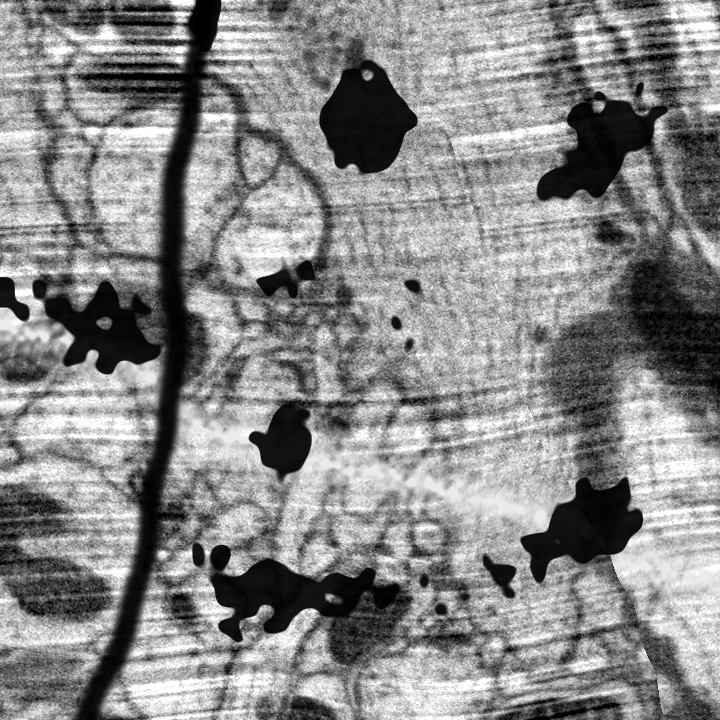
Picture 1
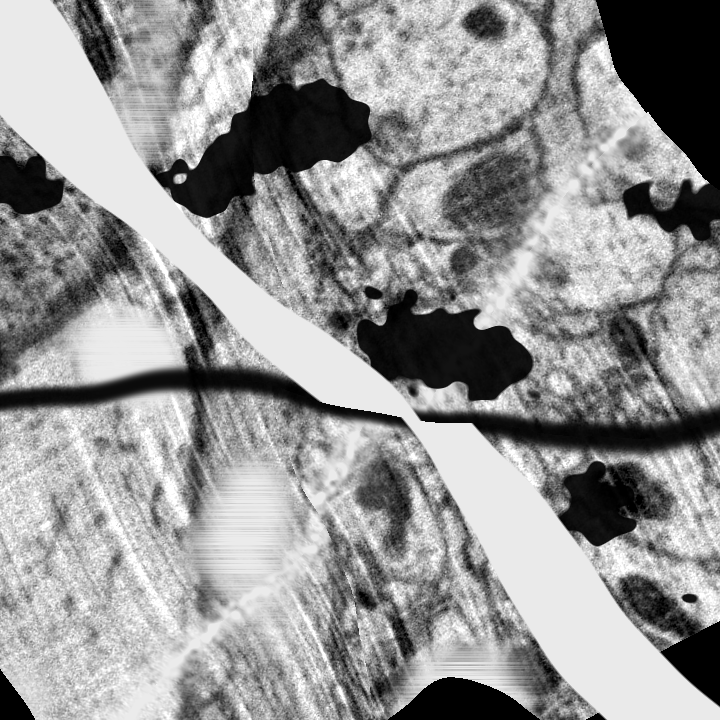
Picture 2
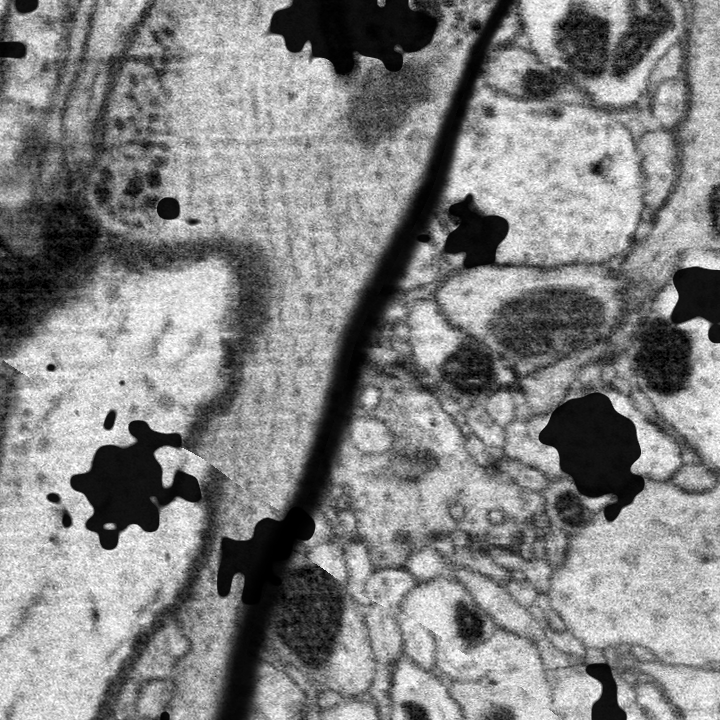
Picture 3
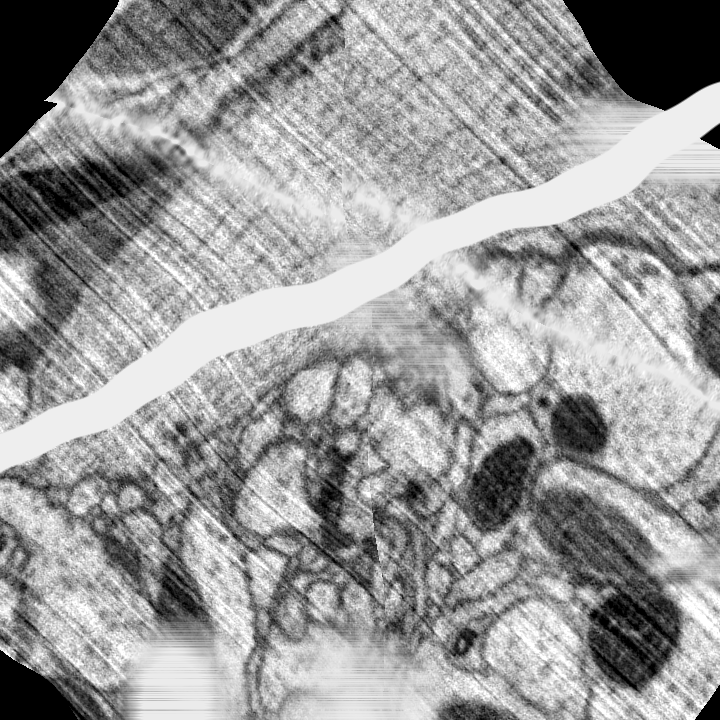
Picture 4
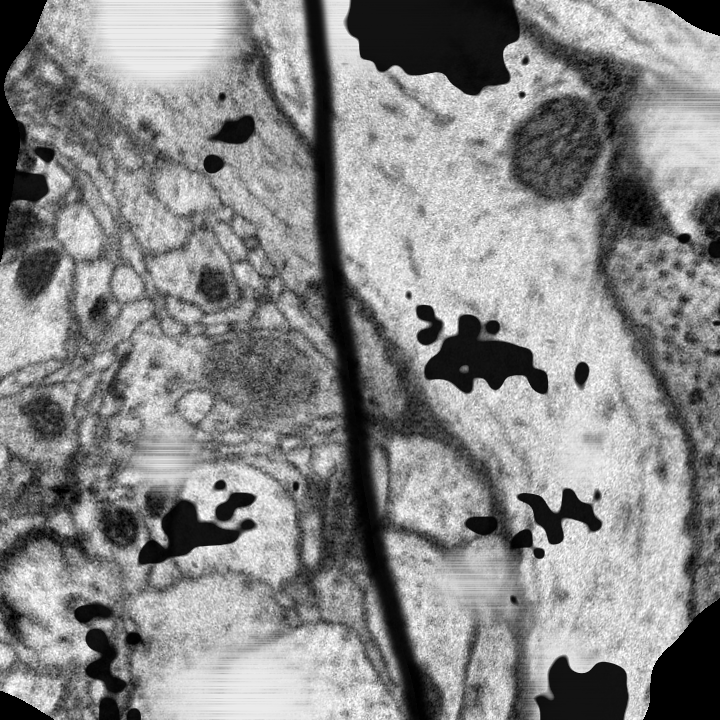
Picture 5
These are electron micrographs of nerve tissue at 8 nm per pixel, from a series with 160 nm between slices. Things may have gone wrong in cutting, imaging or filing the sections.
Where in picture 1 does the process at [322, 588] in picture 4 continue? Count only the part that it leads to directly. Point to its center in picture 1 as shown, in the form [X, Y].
[233, 525]

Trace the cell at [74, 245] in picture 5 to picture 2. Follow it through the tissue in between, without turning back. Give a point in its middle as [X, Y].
[522, 464]

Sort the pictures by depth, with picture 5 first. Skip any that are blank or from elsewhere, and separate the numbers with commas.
5, 2, 3, 1, 4

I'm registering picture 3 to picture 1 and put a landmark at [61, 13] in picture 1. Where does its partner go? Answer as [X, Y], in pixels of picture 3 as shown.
[668, 22]

